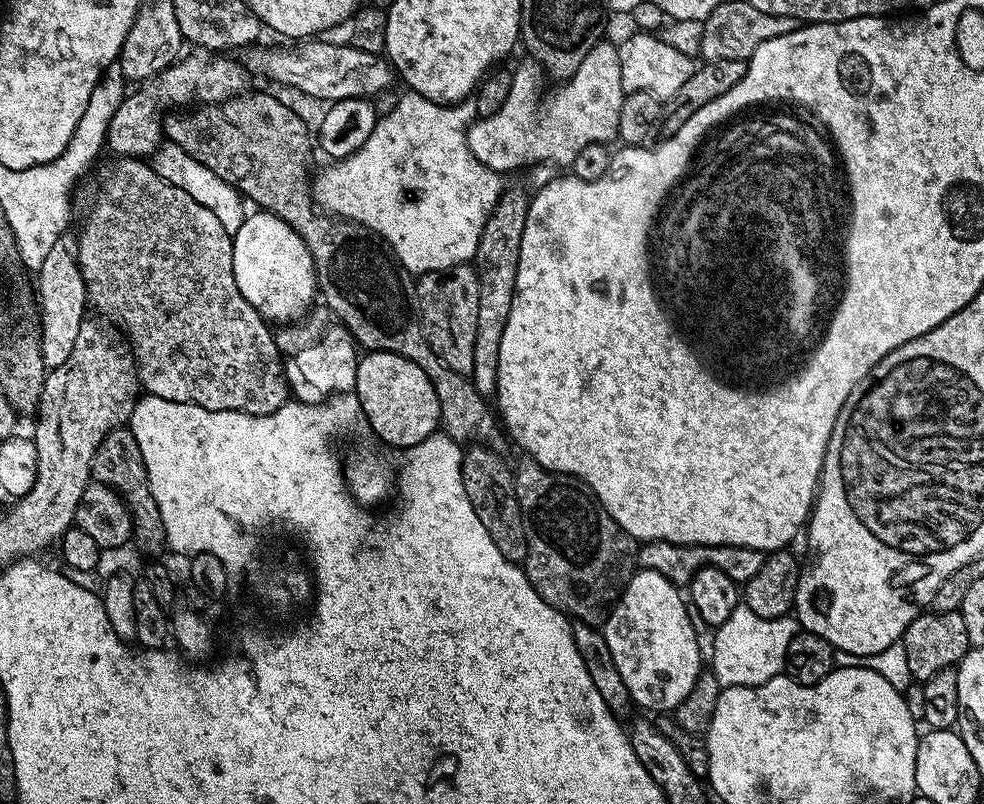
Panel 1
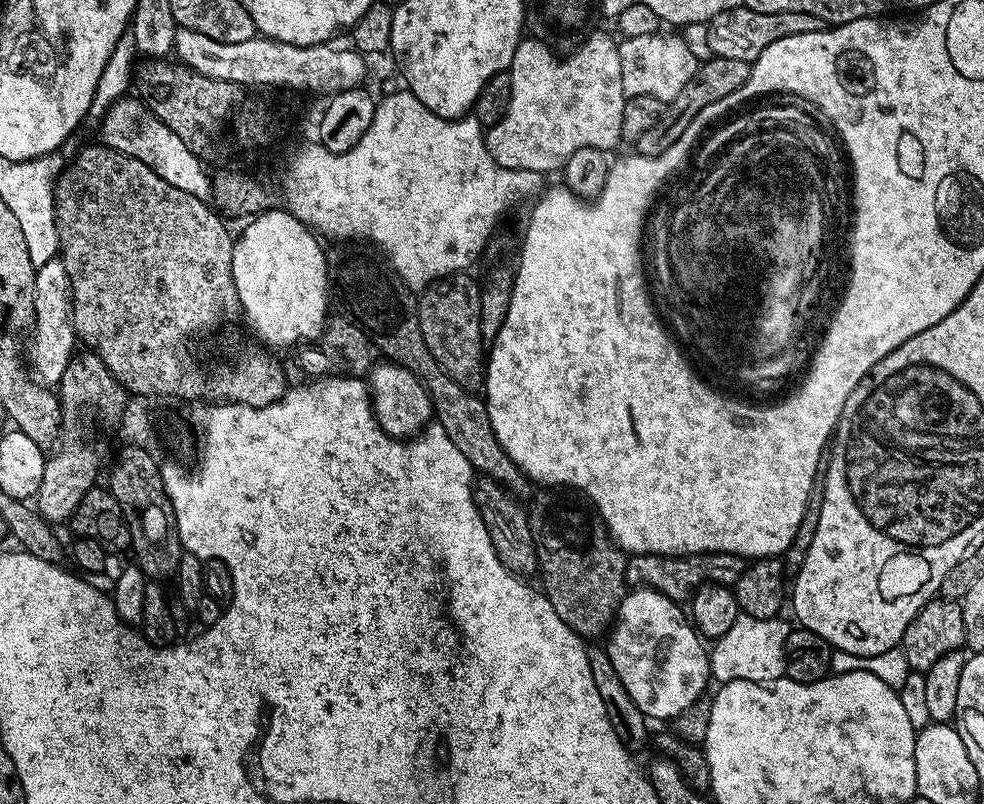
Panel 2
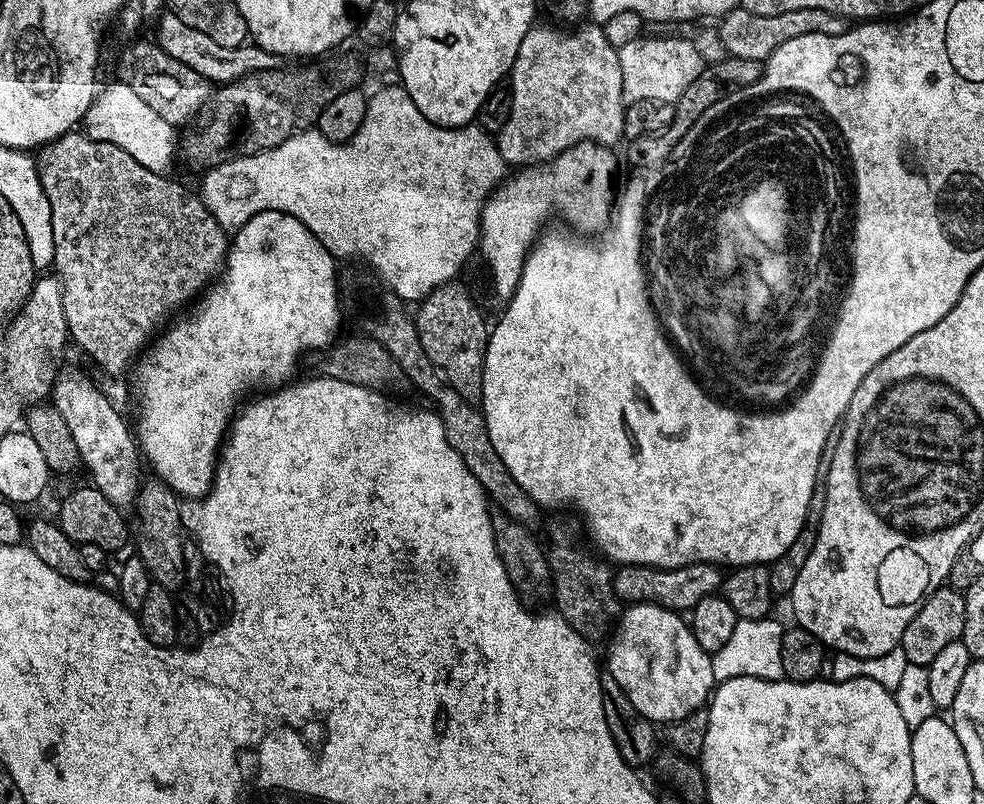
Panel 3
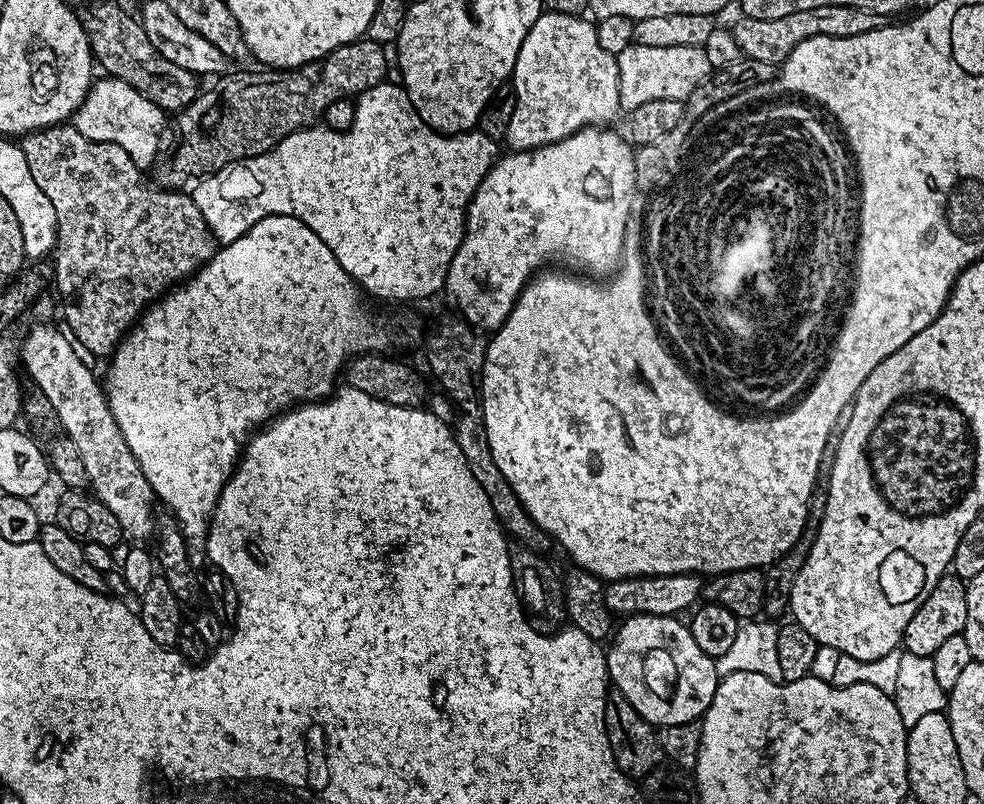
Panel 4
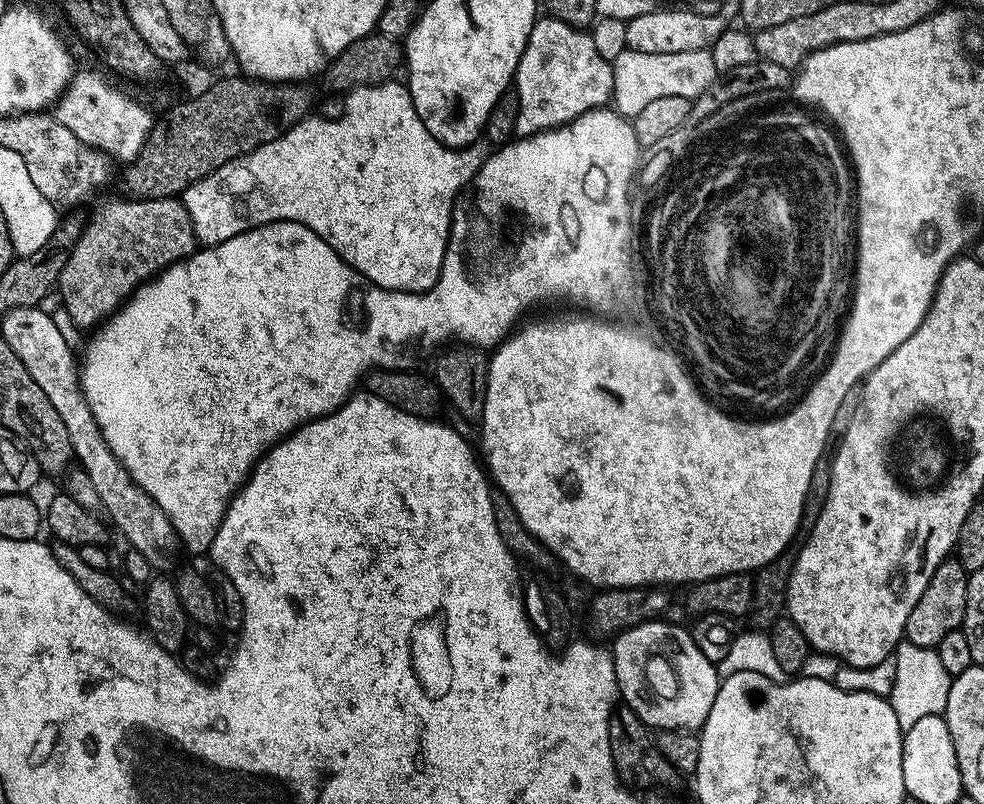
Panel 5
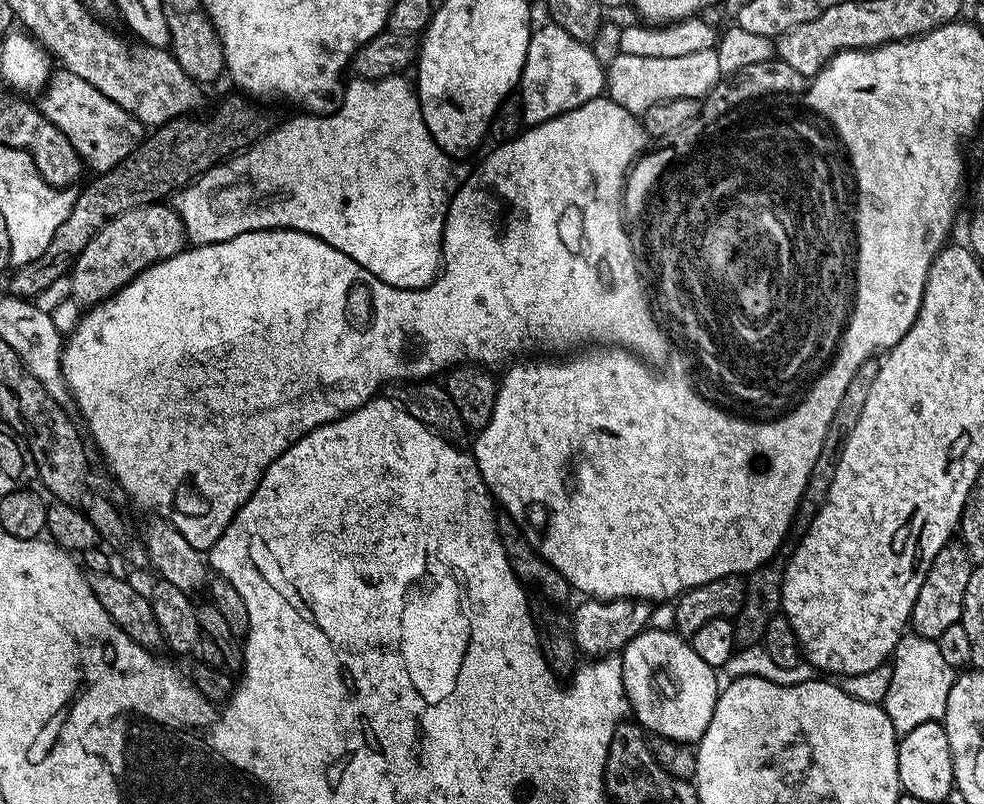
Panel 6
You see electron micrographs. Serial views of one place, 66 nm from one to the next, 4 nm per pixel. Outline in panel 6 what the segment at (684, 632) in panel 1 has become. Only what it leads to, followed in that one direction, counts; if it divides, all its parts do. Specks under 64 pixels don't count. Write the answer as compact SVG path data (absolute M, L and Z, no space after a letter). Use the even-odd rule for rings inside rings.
M649 627L625 646L619 658L622 662L624 693L635 723L649 733L665 736L680 744L695 745L702 739L706 726L710 726L710 718L714 718L714 706L722 684L716 681L717 669L706 666L706 662L694 654L691 643L685 637L675 630Z

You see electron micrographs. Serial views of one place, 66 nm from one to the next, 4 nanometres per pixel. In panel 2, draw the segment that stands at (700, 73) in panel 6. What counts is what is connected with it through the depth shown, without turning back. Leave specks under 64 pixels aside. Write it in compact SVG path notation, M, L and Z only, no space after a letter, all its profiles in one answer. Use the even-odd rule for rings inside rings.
M659 30L641 37L621 39L622 78L624 94L629 96L649 96L665 102L678 98L678 93L694 78L698 67L693 51L686 46L683 35L671 36L668 30Z

